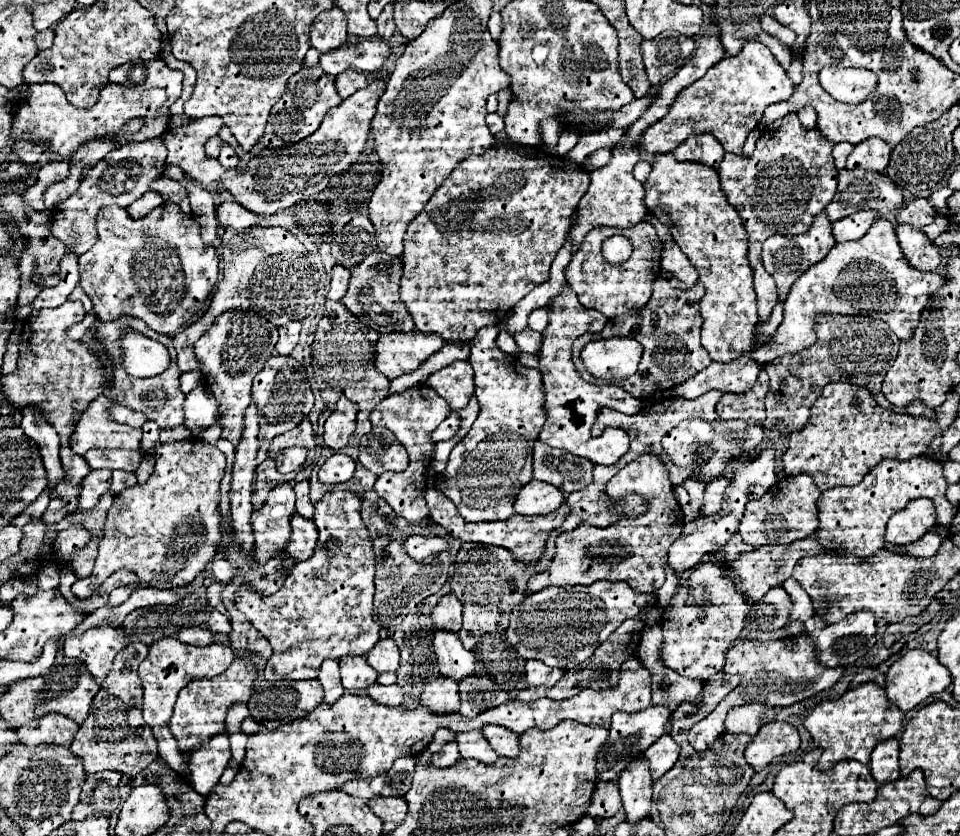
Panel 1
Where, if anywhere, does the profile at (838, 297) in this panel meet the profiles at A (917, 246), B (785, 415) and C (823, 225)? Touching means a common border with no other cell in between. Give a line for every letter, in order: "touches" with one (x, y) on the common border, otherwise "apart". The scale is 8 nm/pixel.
A: touches (907, 258)
B: touches (840, 315)
C: touches (809, 268)

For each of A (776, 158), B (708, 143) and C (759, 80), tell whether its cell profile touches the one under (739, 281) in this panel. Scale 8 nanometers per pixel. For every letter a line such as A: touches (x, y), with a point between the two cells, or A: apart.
A: touches (747, 242)
B: touches (693, 161)
C: touches (661, 153)

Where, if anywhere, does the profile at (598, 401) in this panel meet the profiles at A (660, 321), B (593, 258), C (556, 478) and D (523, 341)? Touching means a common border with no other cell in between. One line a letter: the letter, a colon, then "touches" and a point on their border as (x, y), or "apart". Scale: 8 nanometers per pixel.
A: touches (632, 394)
B: touches (586, 306)
C: touches (566, 450)
D: touches (541, 342)

